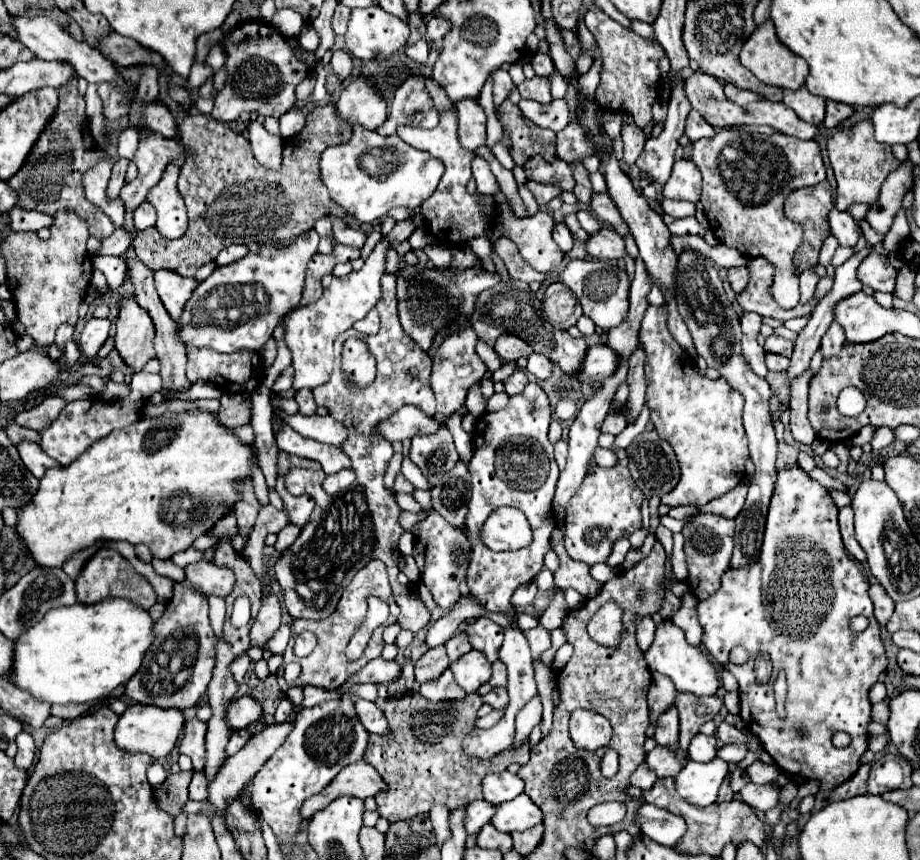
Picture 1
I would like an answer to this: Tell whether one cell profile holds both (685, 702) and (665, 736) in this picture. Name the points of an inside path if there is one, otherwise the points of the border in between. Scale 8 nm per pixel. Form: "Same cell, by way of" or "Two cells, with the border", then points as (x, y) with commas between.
Two cells, with the border (674, 706), (678, 709), (678, 716), (680, 719), (680, 748), (683, 749), (684, 752), (686, 752)

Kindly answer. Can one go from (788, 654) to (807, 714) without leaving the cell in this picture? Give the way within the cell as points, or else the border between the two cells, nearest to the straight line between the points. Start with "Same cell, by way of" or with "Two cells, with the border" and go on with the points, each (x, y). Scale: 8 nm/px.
Same cell, by way of (794, 685)

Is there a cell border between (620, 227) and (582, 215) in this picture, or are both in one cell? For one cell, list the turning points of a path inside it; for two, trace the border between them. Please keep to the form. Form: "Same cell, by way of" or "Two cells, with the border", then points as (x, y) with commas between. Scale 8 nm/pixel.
Two cells, with the border (590, 209), (595, 214), (595, 216), (602, 222), (605, 222), (608, 227)

